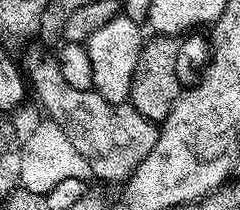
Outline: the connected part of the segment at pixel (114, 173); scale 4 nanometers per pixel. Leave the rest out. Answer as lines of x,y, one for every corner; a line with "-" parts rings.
36,43
25,53
25,65
23,61
23,73
27,78
28,88
41,100
41,105
46,109
48,120
56,123
71,139
75,151
87,159
87,167
90,174
101,181
117,181
124,183
147,159
151,147
155,147
158,126
147,120
131,103
120,105
119,103
107,103
103,95
99,95
92,89
80,89
71,87
63,79
63,71
59,67
56,56
48,53
46,46

